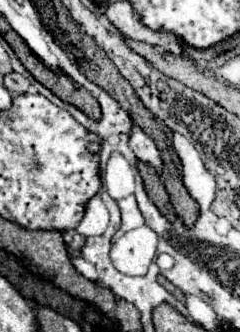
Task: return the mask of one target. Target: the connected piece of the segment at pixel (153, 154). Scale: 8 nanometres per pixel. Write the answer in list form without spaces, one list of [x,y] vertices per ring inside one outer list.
[[[131,125],[129,131],[129,147],[133,149],[133,153],[137,155],[137,159],[153,165],[157,171],[161,171],[161,159],[159,159],[159,151],[153,143],[153,139],[139,127],[139,125]]]

